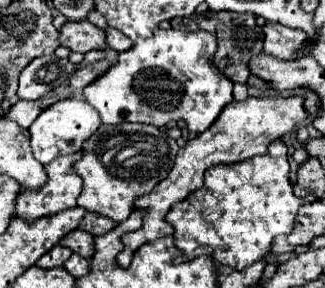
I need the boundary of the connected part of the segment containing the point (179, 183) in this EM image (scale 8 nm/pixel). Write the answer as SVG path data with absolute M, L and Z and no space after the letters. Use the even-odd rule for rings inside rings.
M249 96L243 102L231 102L227 108L223 108L223 112L219 114L219 120L215 120L215 124L211 128L207 128L207 132L201 132L197 138L187 140L187 144L179 150L175 166L171 168L169 176L165 180L161 180L153 192L145 194L143 198L139 198L135 202L135 208L145 208L149 210L149 216L145 216L143 226L135 232L127 232L123 236L123 244L125 248L121 250L121 254L117 256L117 262L127 268L127 264L131 262L133 252L143 246L145 242L157 240L161 236L167 236L173 232L171 224L165 220L167 212L171 210L171 206L183 198L187 198L195 188L203 186L203 172L209 166L215 164L233 164L233 162L241 162L253 156L259 156L263 152L267 152L267 146L277 140L283 138L285 134L289 134L291 130L295 130L295 126L303 120L307 120L307 110L303 106L303 98L301 96L277 96L277 98L253 98Z

